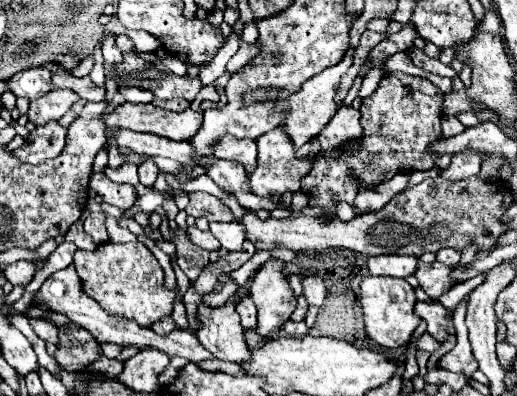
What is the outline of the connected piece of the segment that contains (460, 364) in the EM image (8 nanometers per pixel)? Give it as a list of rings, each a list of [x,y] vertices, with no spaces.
[[[460,302],[460,306],[454,312],[454,326],[456,326],[458,342],[456,342],[456,346],[438,364],[444,370],[458,372],[458,374],[464,374],[466,378],[470,378],[478,370],[478,364],[476,364],[476,358],[474,358],[472,348],[470,348],[468,328],[464,324],[464,318],[466,318],[466,304]]]

